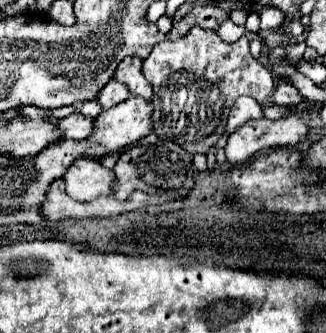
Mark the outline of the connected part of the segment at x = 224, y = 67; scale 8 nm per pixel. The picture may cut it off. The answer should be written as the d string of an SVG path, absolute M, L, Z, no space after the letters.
M198 25L192 27L192 31L178 41L166 39L166 41L158 43L152 49L150 57L144 59L142 73L154 87L154 97L152 97L154 133L160 139L170 139L170 141L178 143L190 155L194 155L194 153L206 155L210 151L210 147L224 135L230 107L240 95L252 95L258 103L266 103L270 93L274 91L272 71L266 65L260 65L250 55L246 37L240 37L236 43L224 43L212 29L202 29Z

